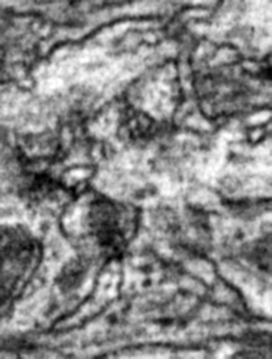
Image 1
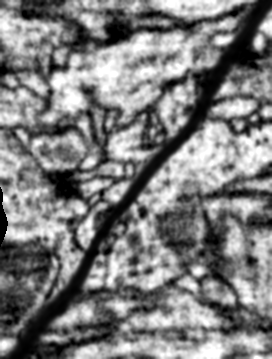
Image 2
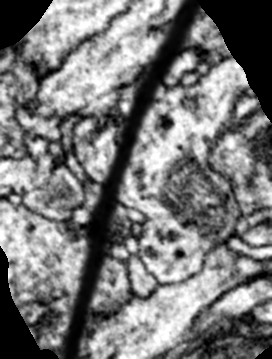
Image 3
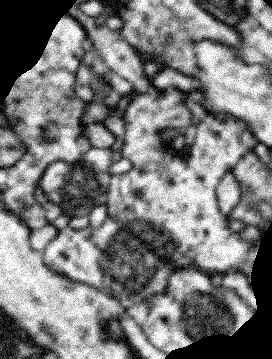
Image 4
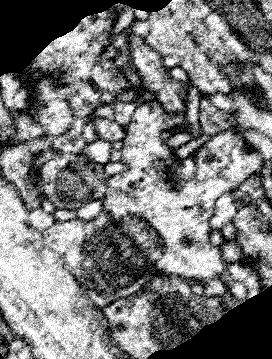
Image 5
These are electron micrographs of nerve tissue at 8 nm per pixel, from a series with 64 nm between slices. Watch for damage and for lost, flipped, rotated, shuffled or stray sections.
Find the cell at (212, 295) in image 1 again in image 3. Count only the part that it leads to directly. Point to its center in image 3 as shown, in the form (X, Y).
(261, 235)

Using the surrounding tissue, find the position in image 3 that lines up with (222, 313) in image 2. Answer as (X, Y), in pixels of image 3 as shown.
(270, 253)

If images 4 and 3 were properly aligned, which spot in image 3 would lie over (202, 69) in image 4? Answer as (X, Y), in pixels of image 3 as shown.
(68, 92)

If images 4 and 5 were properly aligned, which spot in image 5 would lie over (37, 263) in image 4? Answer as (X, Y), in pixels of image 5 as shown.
(24, 244)

